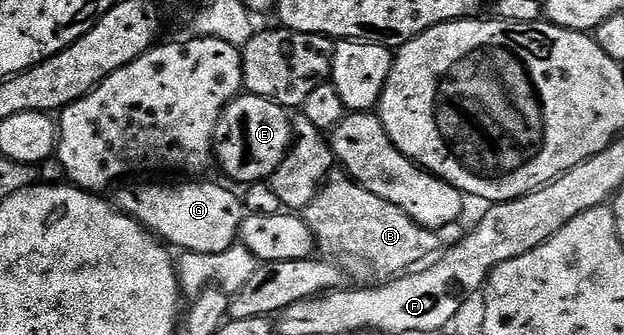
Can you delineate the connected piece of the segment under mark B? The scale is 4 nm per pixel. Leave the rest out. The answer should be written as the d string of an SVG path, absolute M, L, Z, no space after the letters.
M345 172L331 173L322 183L318 194L306 205L304 219L314 234L317 249L327 259L359 262L370 280L397 278L440 250L439 235L435 231L416 224L408 212L400 212L400 208L388 204L388 200L380 200L376 192L368 192L368 188Z

